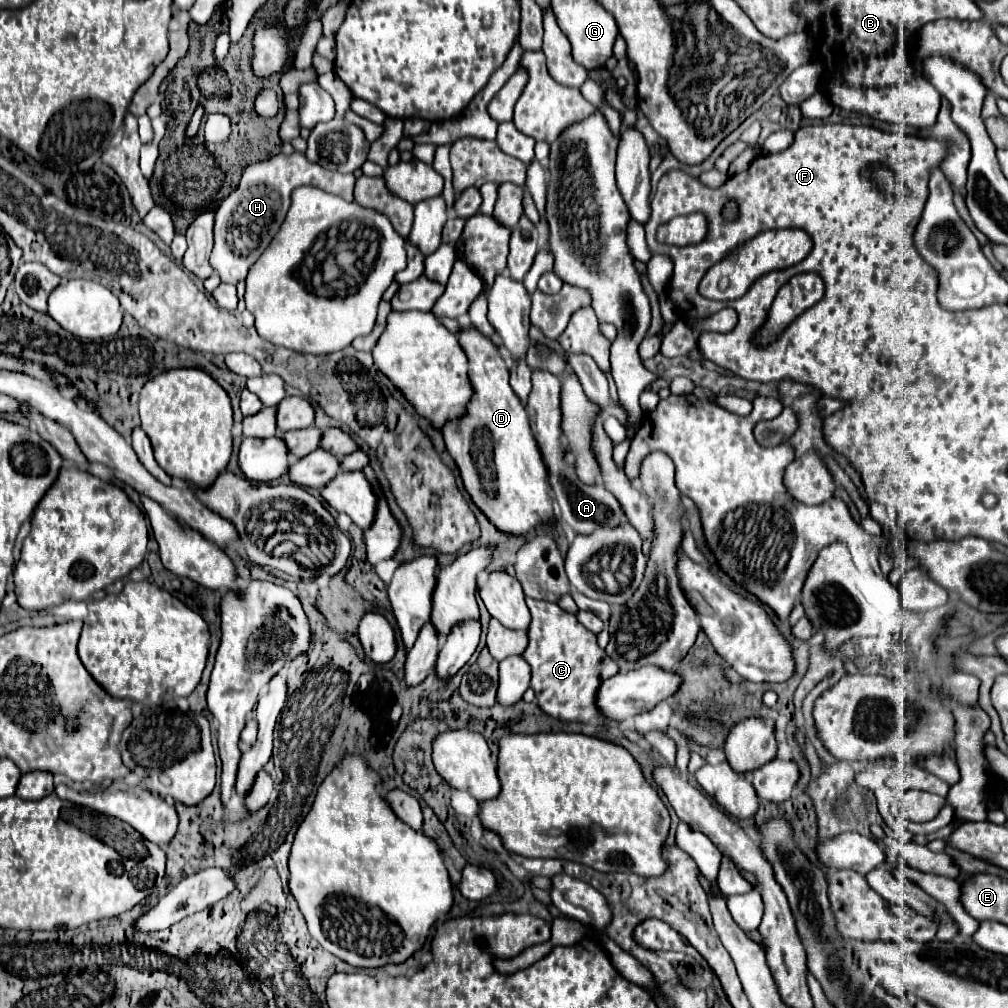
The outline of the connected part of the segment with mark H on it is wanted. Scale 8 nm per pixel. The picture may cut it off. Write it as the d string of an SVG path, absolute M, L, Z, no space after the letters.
M283 153L261 161L253 163L243 171L239 187L221 203L221 207L215 213L215 247L211 253L211 267L213 271L221 277L223 283L237 285L239 281L245 281L247 271L259 259L259 255L267 249L267 243L277 235L289 207L291 207L291 193L293 189L301 185L311 185L319 187L323 191L335 193L349 203L355 201L353 197L353 187L355 187L355 177L351 173L335 173L319 167L317 163L309 163L303 153L293 153L285 157Z

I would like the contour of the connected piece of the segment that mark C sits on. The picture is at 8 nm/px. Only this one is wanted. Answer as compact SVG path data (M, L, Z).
M527 597L527 607L531 611L531 625L529 645L523 657L533 669L531 687L539 707L561 721L597 721L601 725L611 725L595 703L595 691L599 691L603 679L617 675L617 663L597 645L597 635L587 631L575 615L563 611L559 605Z

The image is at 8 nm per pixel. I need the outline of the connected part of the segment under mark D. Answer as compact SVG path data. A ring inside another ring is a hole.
M475 327L461 329L459 345L469 357L473 399L469 399L461 419L447 421L443 427L447 451L459 465L467 493L491 523L505 533L527 535L539 523L547 523L555 517L553 499L547 493L547 467L529 429L525 407L519 397L513 395L509 367L499 347Z

